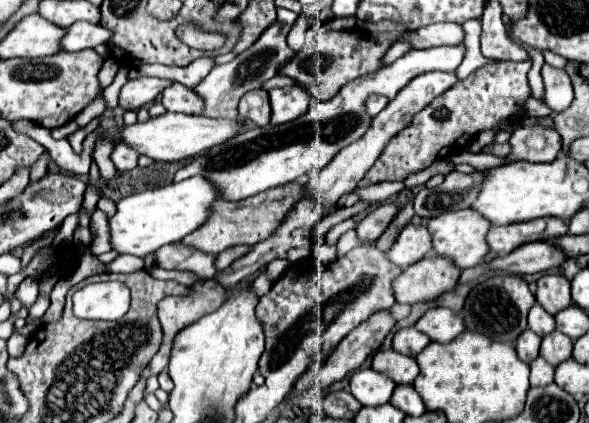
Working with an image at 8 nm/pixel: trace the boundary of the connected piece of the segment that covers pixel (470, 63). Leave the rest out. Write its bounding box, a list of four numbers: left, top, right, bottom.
[457,32,491,78]

